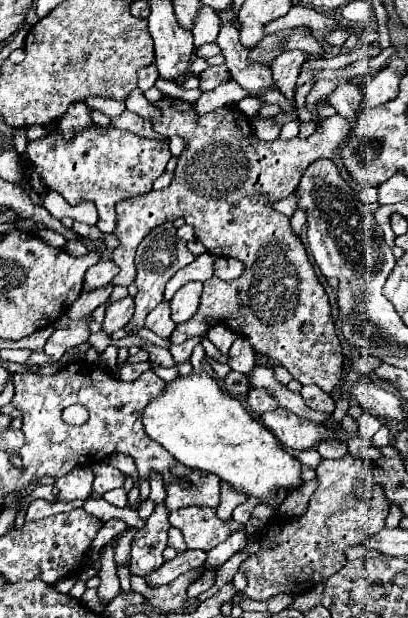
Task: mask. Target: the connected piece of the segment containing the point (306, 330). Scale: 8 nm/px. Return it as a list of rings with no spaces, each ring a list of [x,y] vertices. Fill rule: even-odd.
[[[164,97],[154,103],[160,109],[160,117],[152,119],[152,125],[158,135],[182,137],[186,147],[178,157],[168,189],[150,191],[116,205],[118,227],[114,235],[120,247],[114,251],[112,259],[120,267],[120,273],[112,279],[112,285],[128,287],[134,283],[134,255],[138,243],[148,235],[144,231],[152,231],[162,223],[182,217],[186,225],[194,227],[196,239],[202,241],[210,255],[232,257],[241,261],[245,269],[234,281],[204,281],[198,313],[190,321],[176,325],[169,338],[171,343],[180,344],[206,333],[206,321],[216,317],[218,323],[246,337],[254,351],[280,361],[302,385],[314,383],[330,393],[340,381],[344,355],[332,323],[328,295],[308,261],[302,239],[292,231],[290,219],[270,205],[298,187],[310,163],[334,157],[338,145],[350,131],[350,123],[334,115],[324,119],[322,129],[308,139],[274,139],[266,143],[252,133],[254,127],[250,119],[234,105],[198,115],[194,107],[188,111],[172,109],[172,101],[174,97]],[[288,243],[292,243],[292,259]],[[259,251],[260,283],[254,283]]]

